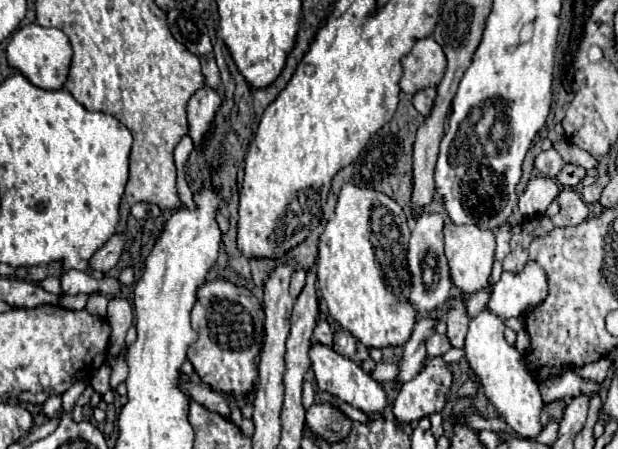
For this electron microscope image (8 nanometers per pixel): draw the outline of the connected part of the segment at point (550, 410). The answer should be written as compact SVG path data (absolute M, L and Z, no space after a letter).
M558 400L558 402L552 402L552 404L546 404L544 406L544 412L542 412L542 426L548 422L548 418L550 416L554 416L554 418L562 418L562 410L564 410L564 406L566 406L566 402L564 400Z

